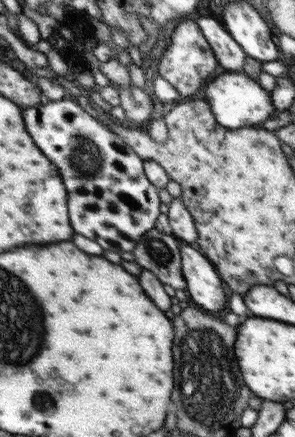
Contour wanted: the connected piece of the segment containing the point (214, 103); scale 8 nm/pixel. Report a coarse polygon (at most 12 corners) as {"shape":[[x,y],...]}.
{"shape":[[245,73],[214,75],[201,94],[219,125],[259,127],[275,108]]}

